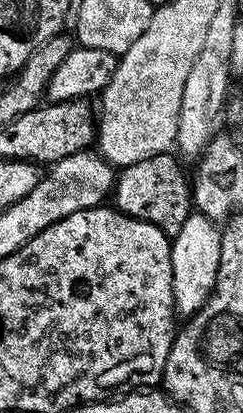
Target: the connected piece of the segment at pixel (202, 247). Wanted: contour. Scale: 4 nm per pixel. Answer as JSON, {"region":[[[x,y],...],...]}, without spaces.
{"region":[[[192,212],[180,232],[173,235],[172,256],[173,298],[175,311],[184,318],[196,313],[206,303],[215,288],[216,273],[220,266],[221,229],[203,214]]]}

